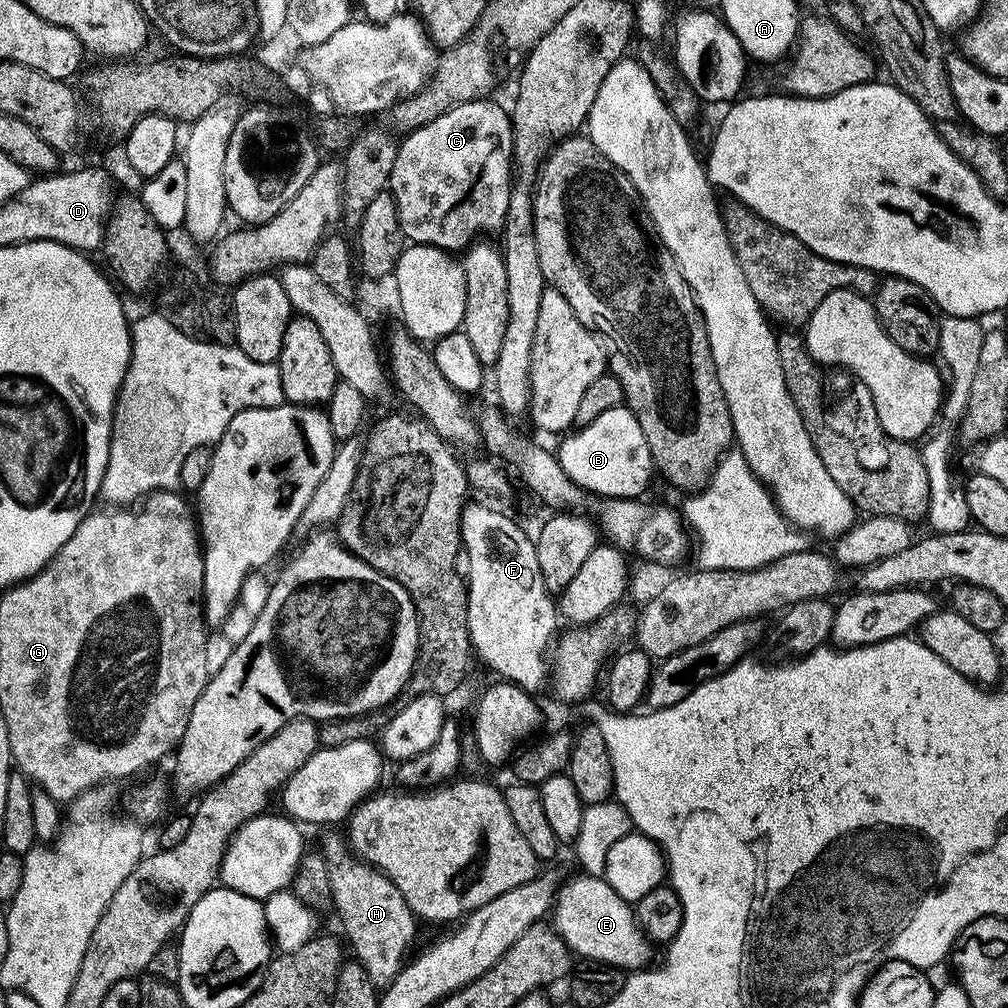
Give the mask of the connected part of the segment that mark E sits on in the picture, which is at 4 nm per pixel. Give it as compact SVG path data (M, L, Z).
M578 874L573 880L565 879L559 885L550 920L573 953L585 956L585 961L610 964L621 970L640 970L652 956L653 945L640 927L633 905L623 900L604 876Z

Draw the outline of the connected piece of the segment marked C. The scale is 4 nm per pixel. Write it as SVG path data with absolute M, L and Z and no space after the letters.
M485 98L454 106L399 141L387 191L391 192L396 203L400 231L404 233L405 241L433 244L456 254L473 243L479 232L499 233L503 229L504 220L508 217L510 194L514 191L514 141L509 113L492 102Z

